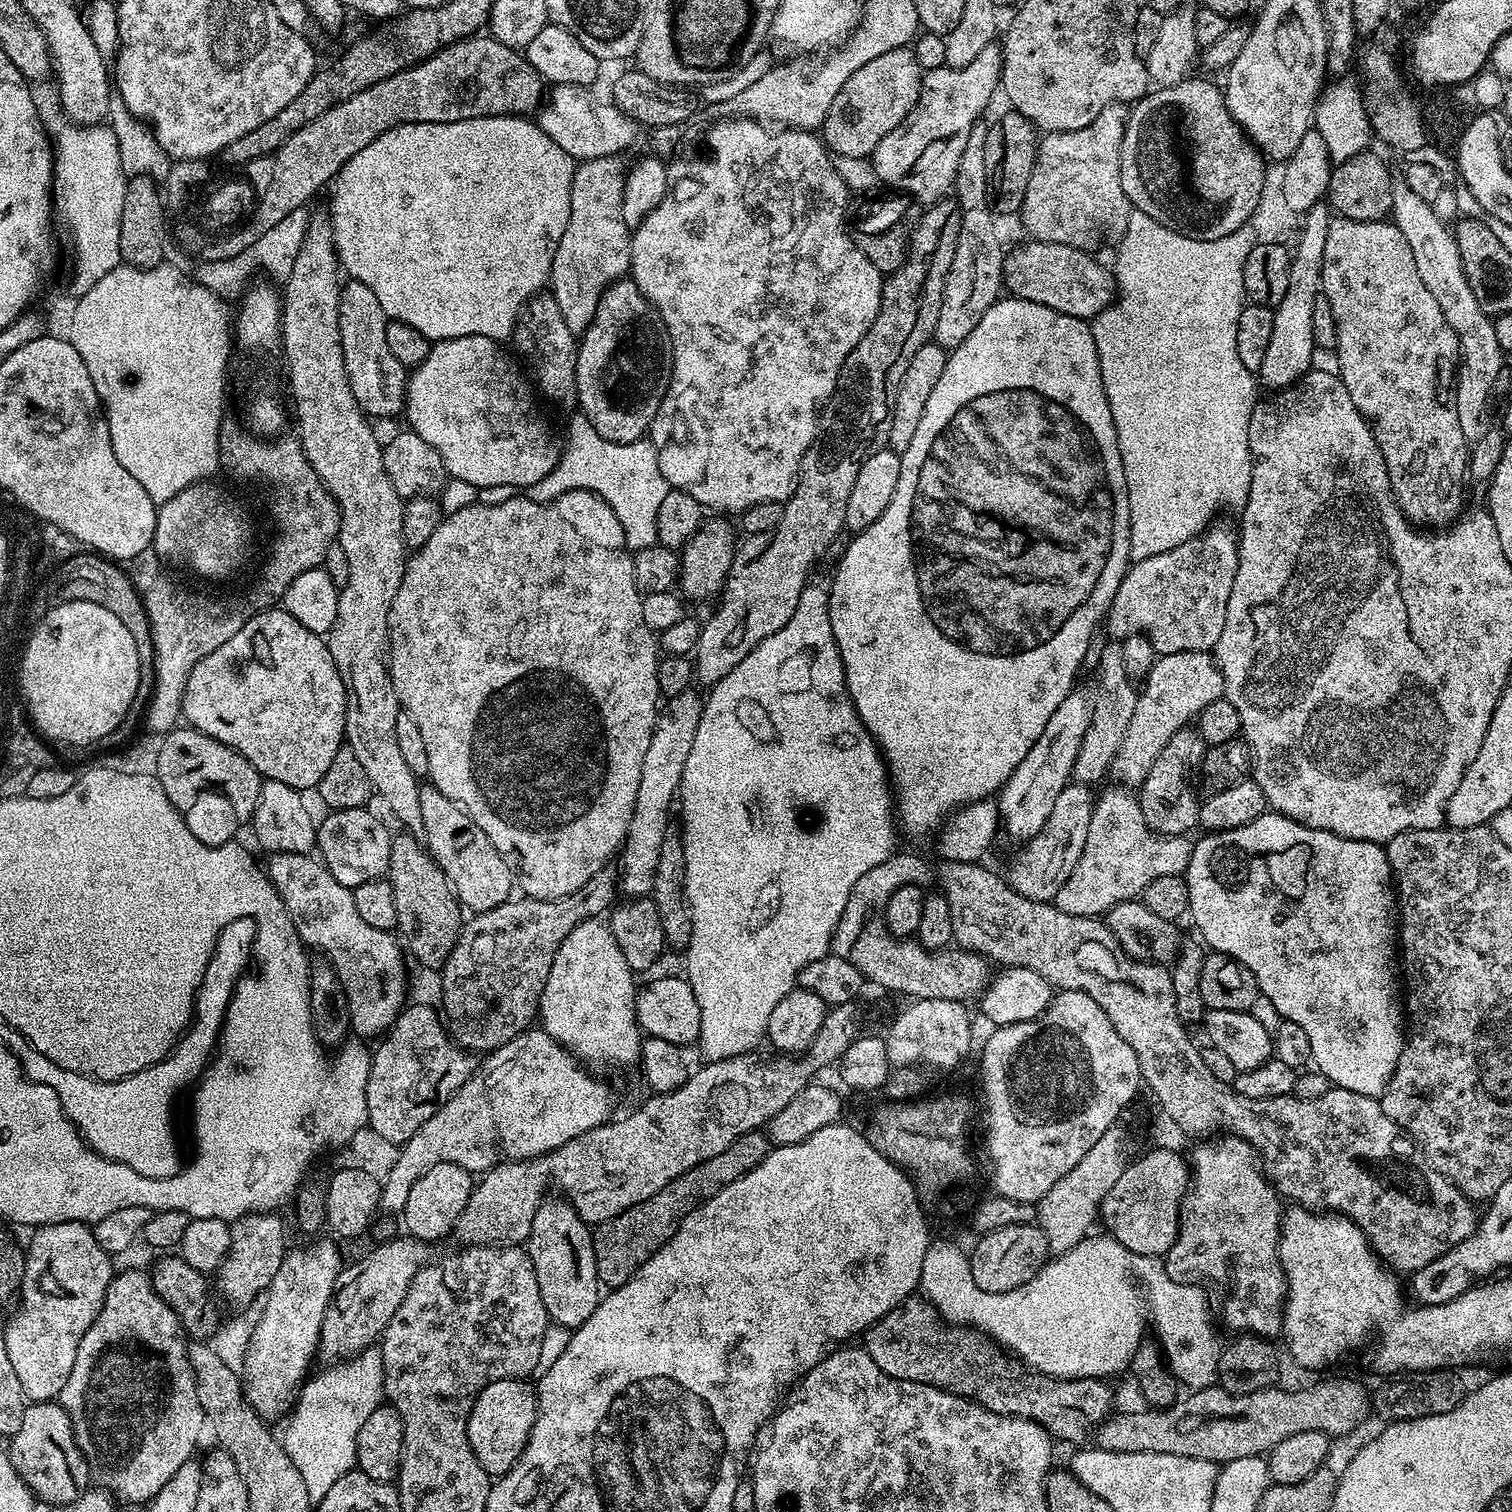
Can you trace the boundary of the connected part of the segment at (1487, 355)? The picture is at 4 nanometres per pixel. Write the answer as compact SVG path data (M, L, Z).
M1393 183L1392 189L1394 202L1390 213L1391 223L1402 230L1402 238L1406 238L1410 251L1414 253L1414 262L1418 262L1418 274L1422 282L1426 282L1426 290L1438 298L1438 306L1442 306L1442 314L1446 314L1446 322L1450 322L1458 338L1460 355L1458 371L1454 377L1454 395L1462 438L1468 447L1467 475L1471 479L1473 476L1476 480L1487 482L1492 479L1506 443L1497 413L1496 416L1492 413L1492 395L1496 392L1506 353L1500 349L1493 317L1483 312L1463 272L1463 262L1453 229L1445 220L1438 218L1438 214L1434 214L1432 205L1418 198L1408 183Z

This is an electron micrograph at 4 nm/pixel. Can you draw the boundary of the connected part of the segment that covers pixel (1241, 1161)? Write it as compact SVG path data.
M1227 1134L1217 1135L1215 1138L1204 1138L1199 1141L1200 1144L1190 1155L1190 1179L1188 1189L1184 1195L1184 1200L1180 1204L1180 1229L1176 1235L1174 1246L1164 1257L1162 1263L1166 1274L1174 1278L1174 1282L1179 1284L1195 1284L1197 1286L1209 1286L1213 1284L1216 1288L1224 1291L1224 1301L1220 1308L1224 1311L1224 1324L1228 1328L1233 1328L1236 1334L1251 1334L1254 1336L1263 1336L1265 1338L1276 1338L1284 1330L1284 1297L1288 1294L1288 1283L1284 1277L1284 1271L1280 1265L1280 1221L1282 1219L1282 1197L1276 1191L1271 1180L1262 1171L1262 1161L1255 1148L1247 1144L1242 1138L1230 1136Z

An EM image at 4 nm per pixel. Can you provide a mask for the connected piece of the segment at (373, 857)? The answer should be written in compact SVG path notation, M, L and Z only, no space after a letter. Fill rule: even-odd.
M367 807L337 808L332 810L316 829L316 848L319 859L342 882L342 886L353 889L371 880L388 875L390 846L393 833Z

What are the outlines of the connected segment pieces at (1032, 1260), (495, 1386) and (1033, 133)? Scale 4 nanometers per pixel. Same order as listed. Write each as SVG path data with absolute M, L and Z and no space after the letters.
M1035 1223L1002 1226L1002 1230L983 1233L976 1249L970 1252L974 1282L987 1292L1018 1290L1050 1259L1046 1234Z
M527 1379L490 1382L476 1395L468 1419L468 1441L474 1458L493 1478L505 1476L518 1462L536 1421L536 1389Z
M1005 110L996 121L988 124L986 134L986 194L989 210L996 216L1019 213L1026 182L1034 170L1038 130L1025 116L1011 110Z

